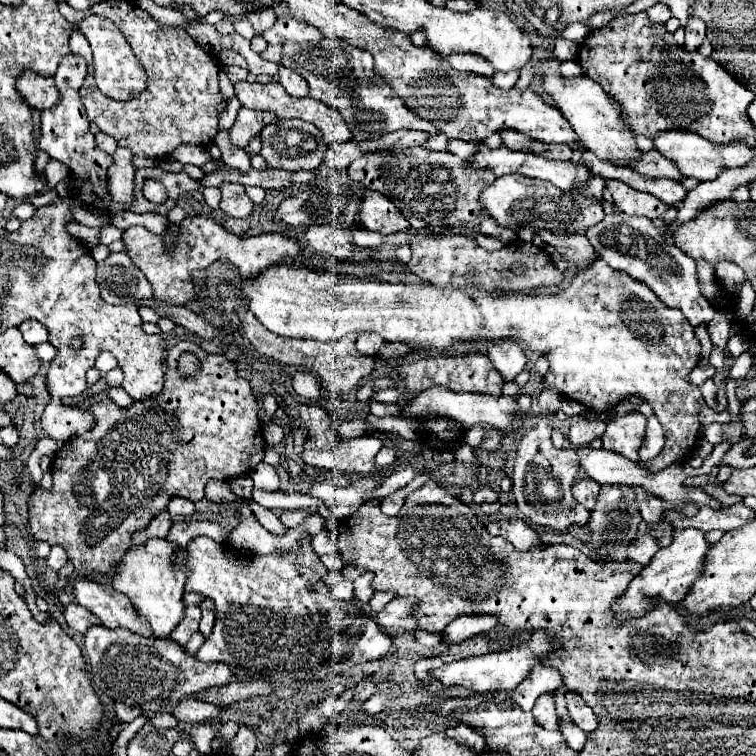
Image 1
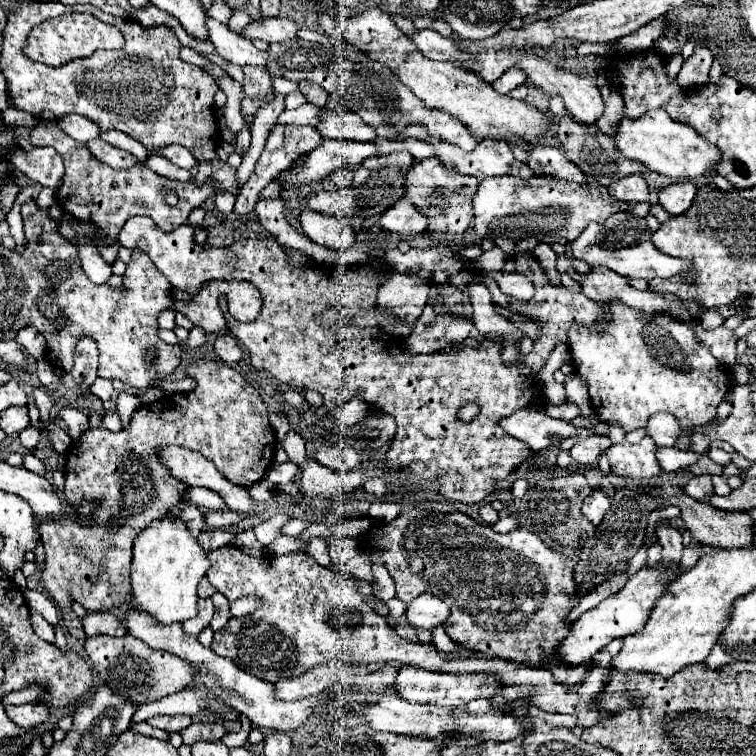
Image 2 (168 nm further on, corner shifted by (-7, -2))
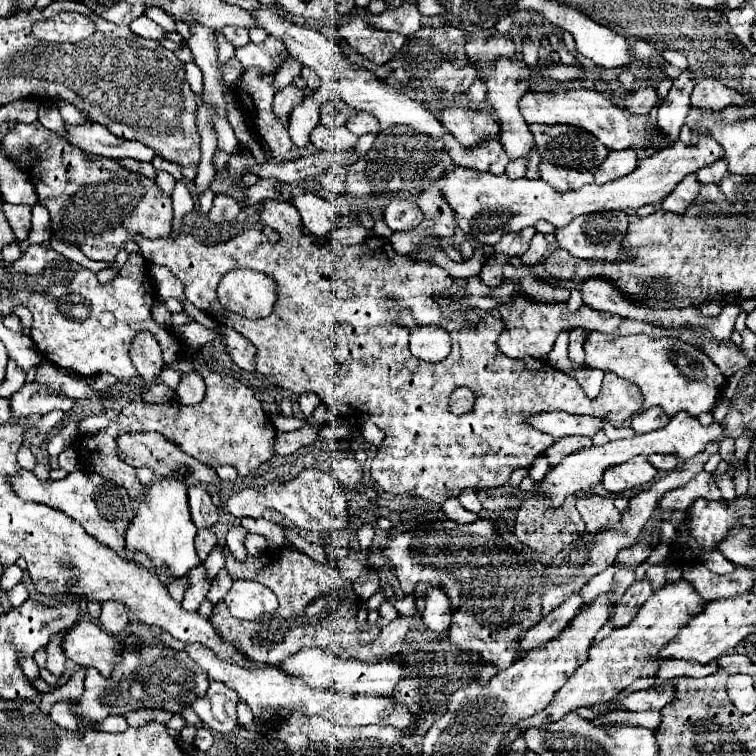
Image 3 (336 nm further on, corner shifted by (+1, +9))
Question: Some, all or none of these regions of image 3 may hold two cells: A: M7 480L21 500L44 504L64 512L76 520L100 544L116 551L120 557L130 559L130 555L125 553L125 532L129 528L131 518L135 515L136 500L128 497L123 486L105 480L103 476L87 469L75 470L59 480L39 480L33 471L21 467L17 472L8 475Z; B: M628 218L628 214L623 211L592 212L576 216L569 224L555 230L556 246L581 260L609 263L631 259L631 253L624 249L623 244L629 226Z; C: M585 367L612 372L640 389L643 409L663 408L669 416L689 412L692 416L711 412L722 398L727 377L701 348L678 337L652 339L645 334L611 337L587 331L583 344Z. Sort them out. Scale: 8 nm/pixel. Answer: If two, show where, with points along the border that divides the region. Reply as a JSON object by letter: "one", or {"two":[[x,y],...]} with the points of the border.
{"A":"one","B":"one","C":"one"}

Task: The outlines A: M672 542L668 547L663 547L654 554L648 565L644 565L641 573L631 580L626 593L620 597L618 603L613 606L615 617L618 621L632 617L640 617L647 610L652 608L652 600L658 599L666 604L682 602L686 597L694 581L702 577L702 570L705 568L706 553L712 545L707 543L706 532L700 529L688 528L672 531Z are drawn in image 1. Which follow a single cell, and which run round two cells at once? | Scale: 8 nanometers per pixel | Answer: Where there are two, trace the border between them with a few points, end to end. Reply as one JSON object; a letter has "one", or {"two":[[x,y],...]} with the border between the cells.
{"A":"one"}

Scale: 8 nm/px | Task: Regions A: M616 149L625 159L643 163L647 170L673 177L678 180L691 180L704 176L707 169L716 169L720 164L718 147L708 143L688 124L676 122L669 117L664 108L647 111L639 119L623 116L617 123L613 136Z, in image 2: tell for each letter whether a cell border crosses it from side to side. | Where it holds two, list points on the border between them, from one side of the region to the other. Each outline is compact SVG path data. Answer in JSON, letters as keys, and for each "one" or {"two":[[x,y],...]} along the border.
{"A":"one"}

